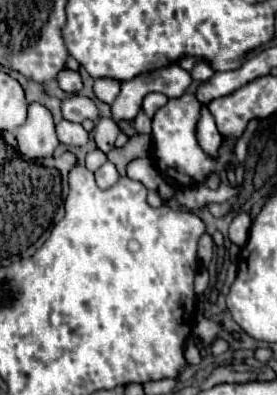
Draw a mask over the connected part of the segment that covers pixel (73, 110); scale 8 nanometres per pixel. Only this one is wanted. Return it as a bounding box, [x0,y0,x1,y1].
[61,96,97,122]

